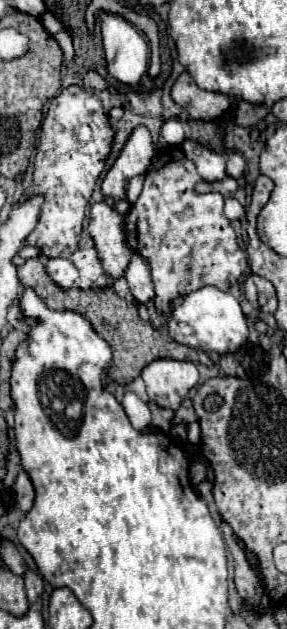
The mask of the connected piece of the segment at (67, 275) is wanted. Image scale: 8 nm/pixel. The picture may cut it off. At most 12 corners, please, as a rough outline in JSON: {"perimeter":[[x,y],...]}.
{"perimeter":[[50,258],[46,272],[60,288],[72,288],[78,270],[68,258]]}

